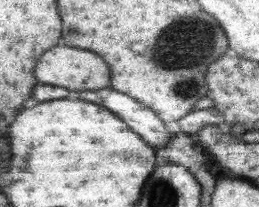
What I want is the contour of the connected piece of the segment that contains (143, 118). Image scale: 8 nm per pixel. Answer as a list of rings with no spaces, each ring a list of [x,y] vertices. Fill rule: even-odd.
[[[102,88],[95,91],[80,91],[79,98],[88,102],[103,105],[104,108],[116,112],[122,120],[127,121],[128,126],[144,136],[148,144],[158,147],[162,143],[168,143],[176,133],[170,132],[159,114],[143,105],[135,97],[128,93],[118,92],[113,88]]]

